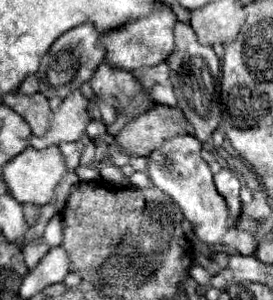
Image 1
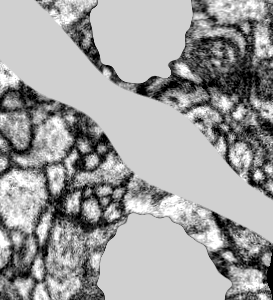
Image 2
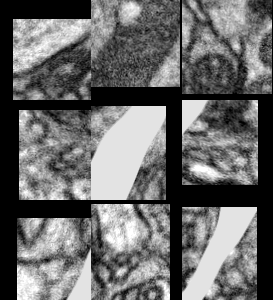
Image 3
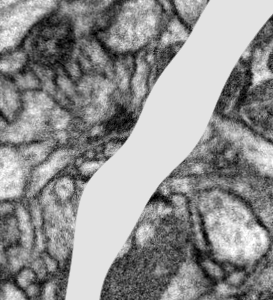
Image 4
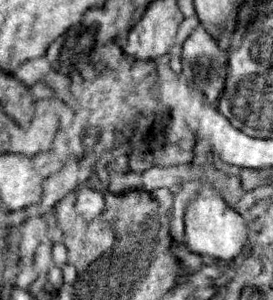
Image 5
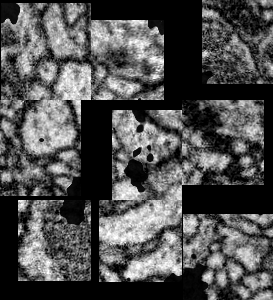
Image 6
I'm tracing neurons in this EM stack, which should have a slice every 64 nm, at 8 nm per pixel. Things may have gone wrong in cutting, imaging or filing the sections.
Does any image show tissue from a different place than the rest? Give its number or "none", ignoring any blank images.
none

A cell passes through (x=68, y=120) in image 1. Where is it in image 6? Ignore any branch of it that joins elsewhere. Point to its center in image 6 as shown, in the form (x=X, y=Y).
(x=62, y=41)

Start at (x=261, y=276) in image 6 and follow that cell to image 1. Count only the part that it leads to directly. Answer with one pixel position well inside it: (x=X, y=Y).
(x=34, y=252)

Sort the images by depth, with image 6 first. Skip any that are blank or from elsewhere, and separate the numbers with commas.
6, 5, 4, 3, 2, 1

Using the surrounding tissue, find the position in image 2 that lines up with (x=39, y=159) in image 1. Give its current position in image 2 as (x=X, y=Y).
(x=27, y=179)

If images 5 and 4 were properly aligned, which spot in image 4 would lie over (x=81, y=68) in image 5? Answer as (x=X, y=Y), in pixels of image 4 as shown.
(x=63, y=60)

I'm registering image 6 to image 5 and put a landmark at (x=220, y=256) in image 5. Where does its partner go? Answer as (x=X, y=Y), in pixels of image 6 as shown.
(x=43, y=153)

